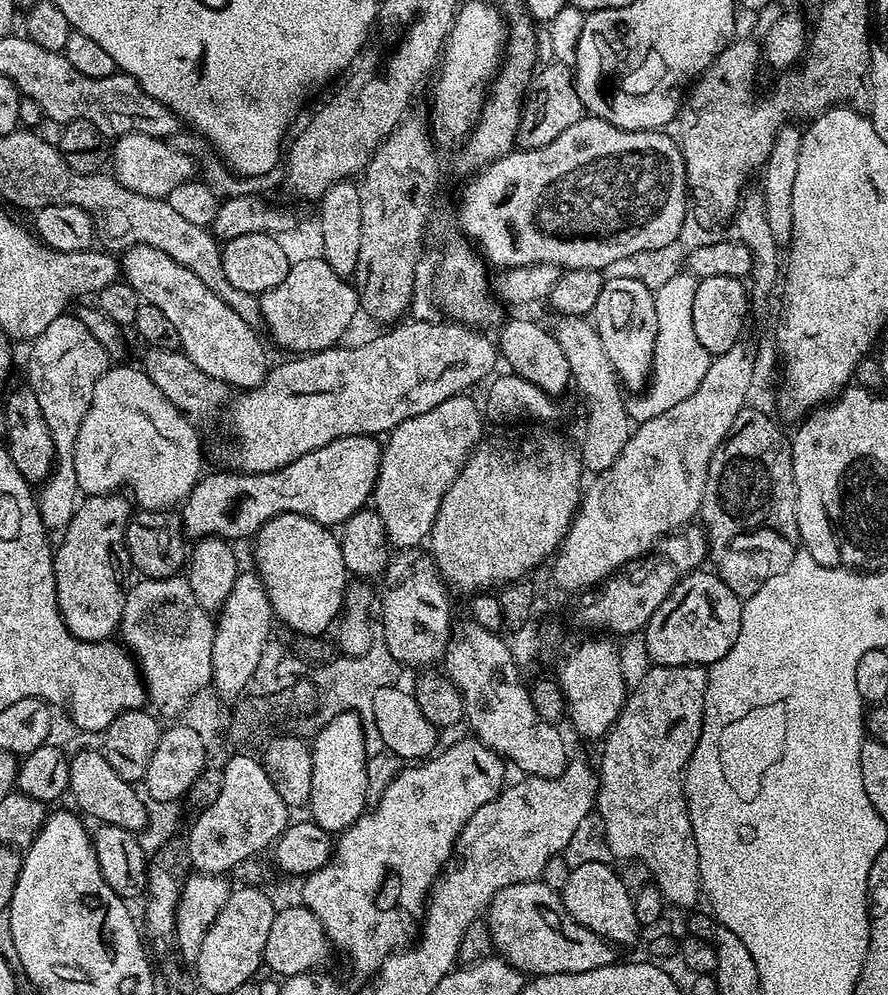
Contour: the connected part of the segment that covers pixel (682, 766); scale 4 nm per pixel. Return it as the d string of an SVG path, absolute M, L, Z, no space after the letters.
M683 664L682 666L652 666L649 672L640 680L637 688L633 687L628 693L628 699L624 702L624 708L618 714L618 718L612 723L612 729L603 737L604 753L600 756L600 768L598 764L598 787L596 789L595 815L600 815L600 824L604 827L604 844L620 860L641 860L648 867L651 883L664 896L669 905L683 910L692 910L701 903L702 889L700 887L700 867L698 866L698 846L694 842L694 830L688 813L688 799L684 793L684 771L688 768L690 758L694 754L694 746L698 746L698 738L704 721L704 703L706 702L706 686L708 685L708 673L701 665Z

